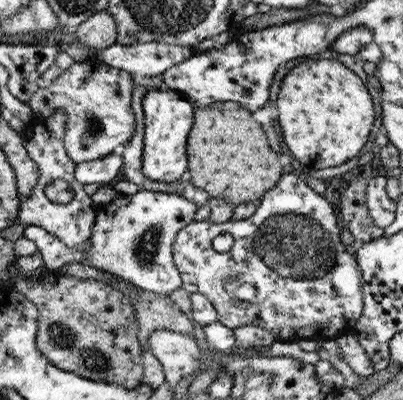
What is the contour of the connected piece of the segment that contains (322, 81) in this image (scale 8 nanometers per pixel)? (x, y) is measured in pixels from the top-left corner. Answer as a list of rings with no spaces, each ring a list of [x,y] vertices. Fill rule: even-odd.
[[[312,57],[290,70],[280,85],[280,93],[276,99],[278,105],[278,123],[284,131],[284,141],[290,153],[310,169],[326,169],[336,167],[360,153],[366,145],[372,125],[376,121],[376,109],[372,97],[360,77],[346,65],[332,57]]]

